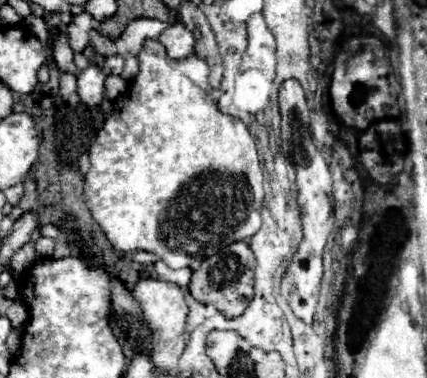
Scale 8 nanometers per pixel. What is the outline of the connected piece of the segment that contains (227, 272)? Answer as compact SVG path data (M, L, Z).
M237 241L229 247L225 247L221 253L213 255L201 263L201 271L193 273L193 279L189 283L189 293L193 295L195 301L213 305L227 319L239 317L247 309L247 305L253 297L253 269L255 269L255 257L253 257L249 245L243 241Z

